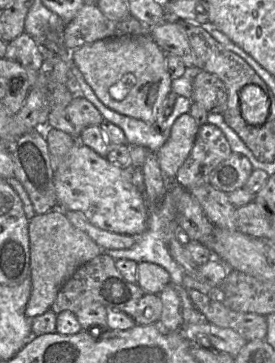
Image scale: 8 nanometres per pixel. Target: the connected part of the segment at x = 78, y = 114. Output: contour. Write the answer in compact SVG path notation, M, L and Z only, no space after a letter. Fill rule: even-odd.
M74 96L65 108L52 108L47 124L64 131L79 141L82 130L91 125L100 125L103 116L85 97Z

